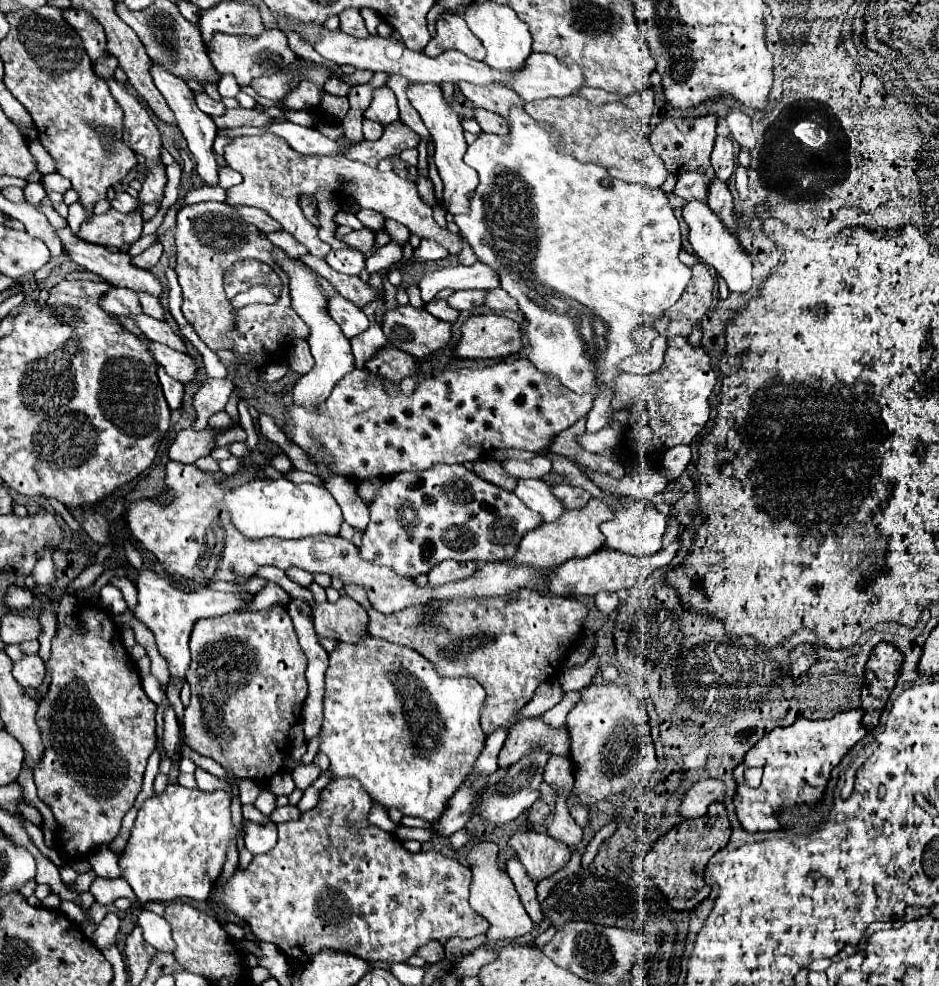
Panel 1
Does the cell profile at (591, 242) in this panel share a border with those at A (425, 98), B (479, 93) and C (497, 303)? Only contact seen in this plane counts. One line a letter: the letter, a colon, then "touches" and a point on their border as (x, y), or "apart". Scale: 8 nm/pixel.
A: touches (471, 167)
B: touches (511, 108)
C: touches (511, 296)

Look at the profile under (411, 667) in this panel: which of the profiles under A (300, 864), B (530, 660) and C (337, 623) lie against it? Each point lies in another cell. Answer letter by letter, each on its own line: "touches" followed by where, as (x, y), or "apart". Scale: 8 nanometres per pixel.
A: touches (359, 783)
B: touches (441, 674)
C: touches (353, 642)

